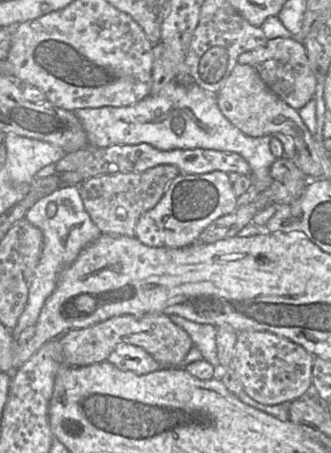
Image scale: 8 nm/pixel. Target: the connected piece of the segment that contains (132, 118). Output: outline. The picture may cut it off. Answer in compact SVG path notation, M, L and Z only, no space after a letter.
M172 81L165 85L157 94L149 95L145 99L129 106L85 108L73 111L80 120L88 140L88 146L92 148L106 148L113 145L137 145L147 143L152 147L168 151L173 149L210 149L224 152L232 152L241 155L251 168L250 179L252 189L255 192L267 189L274 181L270 169L277 158L270 150L270 142L273 138L279 139L284 147L284 157L296 161L296 147L294 140L283 133L277 132L261 137L251 137L235 127L221 112L216 94L201 89L194 83L181 83Z

